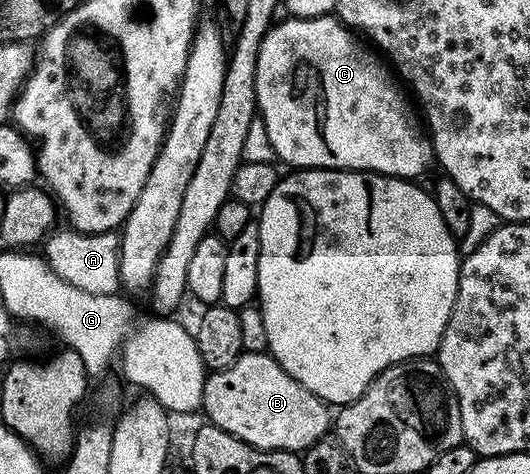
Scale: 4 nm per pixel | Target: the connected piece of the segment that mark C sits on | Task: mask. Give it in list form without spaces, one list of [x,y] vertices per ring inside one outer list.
[[[337,16],[299,17],[297,19],[285,20],[286,21],[279,20],[277,23],[271,25],[269,31],[266,32],[264,39],[260,43],[260,55],[256,63],[256,99],[258,100],[258,113],[264,123],[264,127],[267,128],[268,139],[271,141],[271,147],[274,149],[275,158],[277,158],[279,162],[287,161],[288,164],[294,165],[290,167],[293,167],[295,170],[356,169],[359,171],[369,171],[371,173],[385,173],[387,177],[418,179],[418,176],[420,176],[429,165],[432,165],[434,161],[434,147],[429,136],[424,132],[423,126],[420,124],[420,117],[416,112],[415,106],[408,100],[407,94],[400,88],[395,74],[387,68],[383,58],[374,51],[365,53],[365,51],[358,46],[359,38],[355,36],[347,26],[343,25]]]

